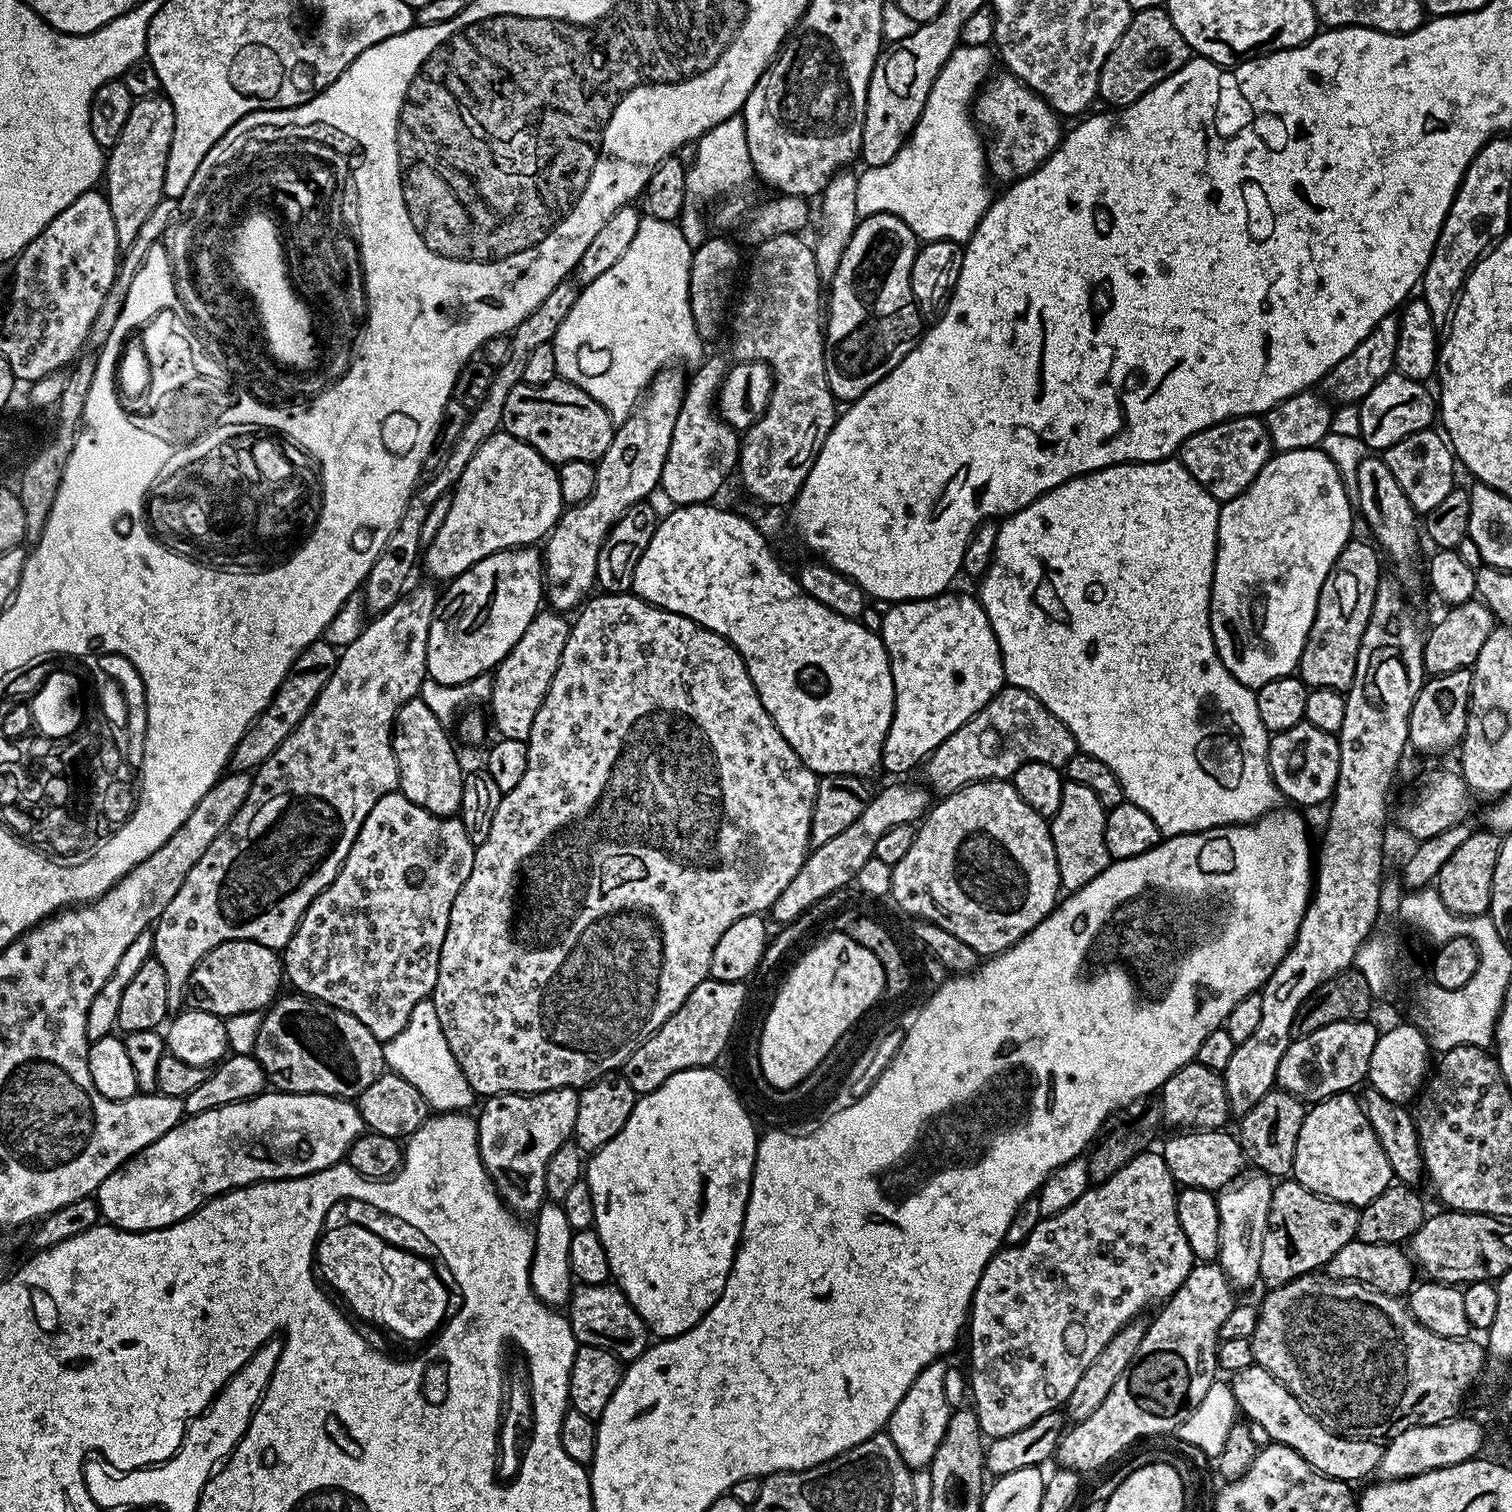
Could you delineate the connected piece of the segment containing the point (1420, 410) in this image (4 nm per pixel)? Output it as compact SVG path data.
M1395 370L1379 380L1374 386L1374 390L1370 390L1370 394L1366 394L1366 398L1358 405L1358 411L1360 411L1358 435L1365 445L1372 450L1383 450L1394 446L1394 442L1402 442L1402 438L1406 438L1410 434L1421 432L1423 428L1432 428L1438 416L1438 404L1433 393L1432 396L1428 393L1428 386L1427 383L1406 378L1401 372Z

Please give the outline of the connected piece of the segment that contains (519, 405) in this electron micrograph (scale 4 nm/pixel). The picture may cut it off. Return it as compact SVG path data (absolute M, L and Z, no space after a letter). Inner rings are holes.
M557 378L546 382L546 386L530 386L529 384L521 382L518 386L514 386L514 390L510 390L510 394L506 397L506 410L504 411L504 423L502 425L503 431L510 433L514 438L518 438L522 442L526 442L529 446L535 450L536 453L548 461L553 466L559 466L566 462L574 462L575 460L590 460L597 461L602 459L606 454L606 446L610 446L612 441L612 434L614 431L614 421L612 415L607 412L594 398L590 398L590 394L586 394L586 390L582 390L577 384L571 384L569 380L563 378Z

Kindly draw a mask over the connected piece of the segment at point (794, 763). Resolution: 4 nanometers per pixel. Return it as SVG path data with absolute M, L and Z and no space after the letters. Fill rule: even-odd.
M599 594L593 595L579 609L577 620L571 621L569 638L566 640L565 649L562 652L561 661L554 673L553 681L542 698L538 712L534 715L533 726L526 741L528 745L528 761L526 762L526 774L522 774L522 782L514 786L514 790L503 793L498 802L498 810L494 814L494 823L490 826L490 834L486 834L486 842L476 845L476 857L474 866L470 870L470 878L458 890L458 898L454 898L454 906L450 910L450 922L446 930L446 938L442 942L442 954L438 962L438 982L434 986L430 997L434 1010L438 1010L438 1021L442 1026L442 1034L446 1036L447 1045L454 1054L454 1060L461 1067L466 1082L473 1088L475 1095L480 1098L501 1096L507 1092L545 1092L555 1088L575 1088L577 1090L585 1084L600 1079L601 1076L619 1069L686 1002L686 998L703 980L709 979L710 962L714 946L718 946L718 938L726 934L726 930L738 918L743 916L755 916L764 914L772 907L772 903L779 898L782 890L794 882L794 874L804 865L810 851L810 839L812 837L812 811L816 805L816 790L818 777L815 772L808 769L794 754L790 742L782 738L778 726L770 718L766 706L762 706L760 695L754 690L754 682L734 646L729 640L722 639L718 634L706 630L700 624L695 624L690 618L682 614L668 612L664 608L655 608L653 604L647 604L635 594Z

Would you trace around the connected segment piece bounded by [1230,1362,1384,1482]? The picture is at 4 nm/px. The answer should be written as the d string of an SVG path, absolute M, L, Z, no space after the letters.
M1253 1362L1246 1370L1235 1373L1231 1377L1230 1385L1233 1396L1236 1399L1236 1407L1241 1413L1244 1412L1249 1421L1257 1423L1269 1434L1272 1442L1282 1446L1290 1446L1314 1470L1326 1474L1335 1480L1346 1480L1357 1482L1363 1476L1368 1476L1371 1472L1375 1473L1382 1462L1384 1444L1375 1440L1347 1440L1344 1436L1336 1436L1328 1431L1322 1422L1315 1420L1308 1413L1308 1409L1286 1390L1282 1382L1274 1374L1270 1374L1263 1366Z

